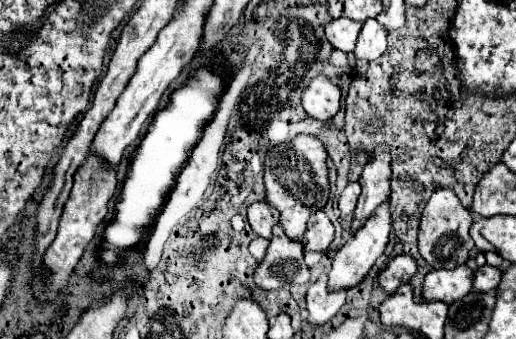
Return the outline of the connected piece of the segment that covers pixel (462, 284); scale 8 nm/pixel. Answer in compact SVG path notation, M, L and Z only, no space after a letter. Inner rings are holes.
M460 265L452 271L430 271L424 277L422 295L426 301L460 301L472 291L472 277L474 271L468 265Z

